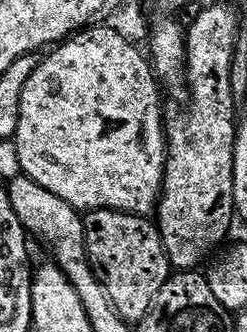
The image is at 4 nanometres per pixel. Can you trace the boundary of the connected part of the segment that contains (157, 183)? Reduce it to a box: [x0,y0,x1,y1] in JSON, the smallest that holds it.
[16,36,168,212]

